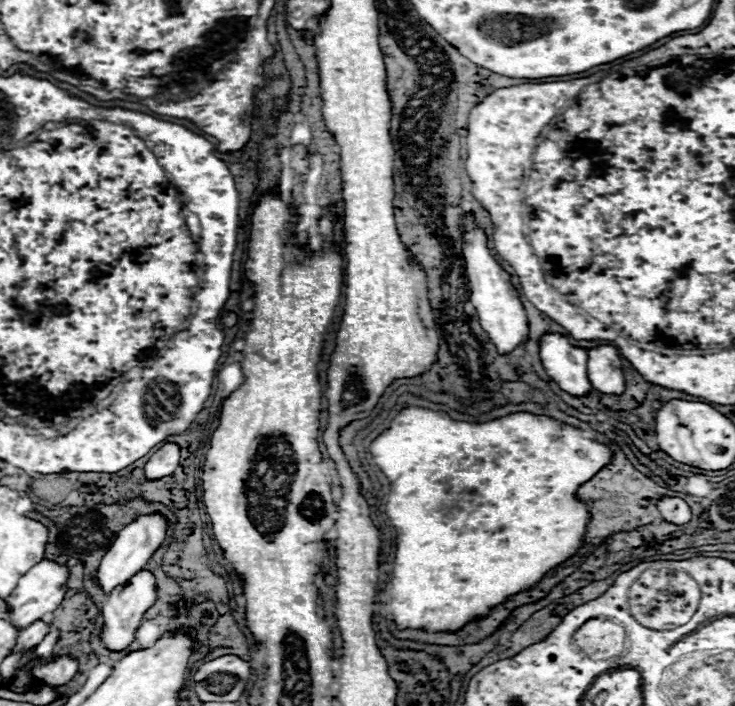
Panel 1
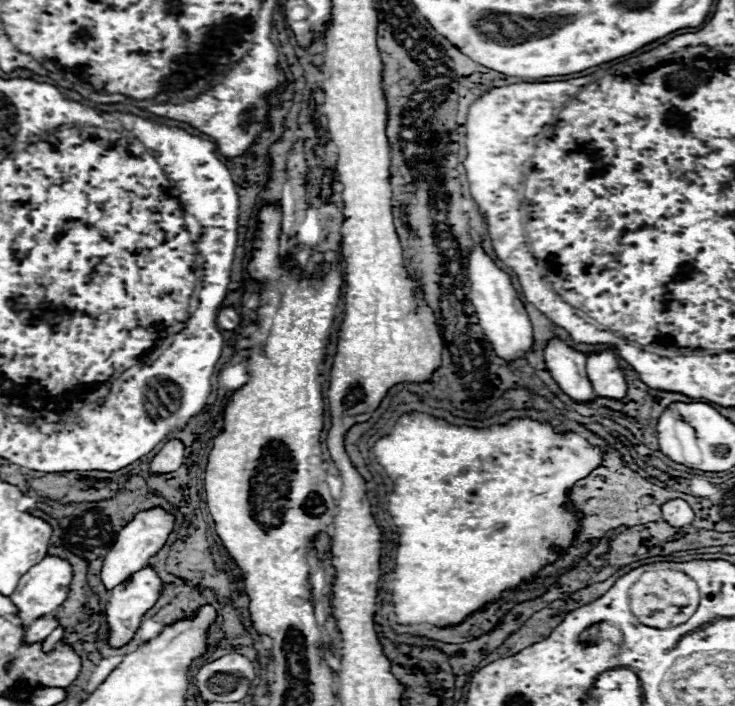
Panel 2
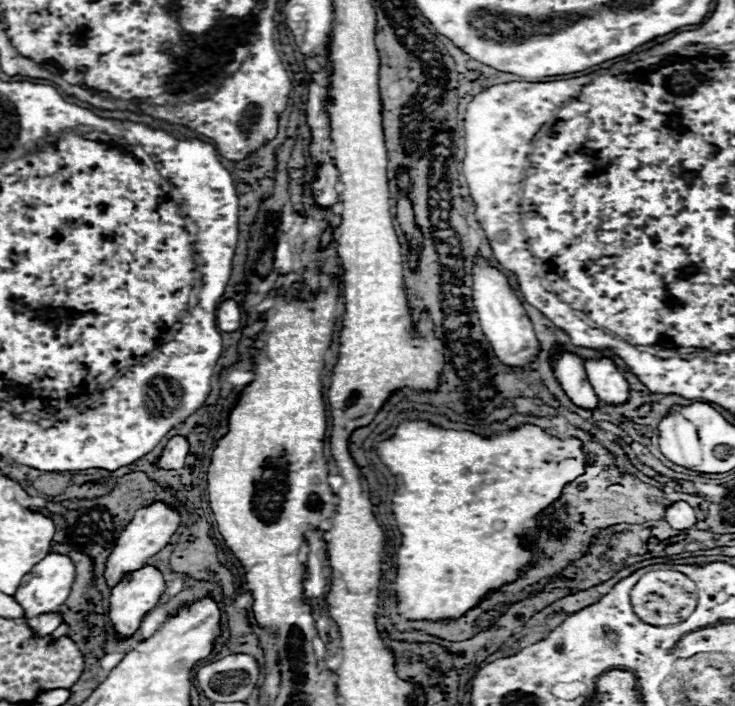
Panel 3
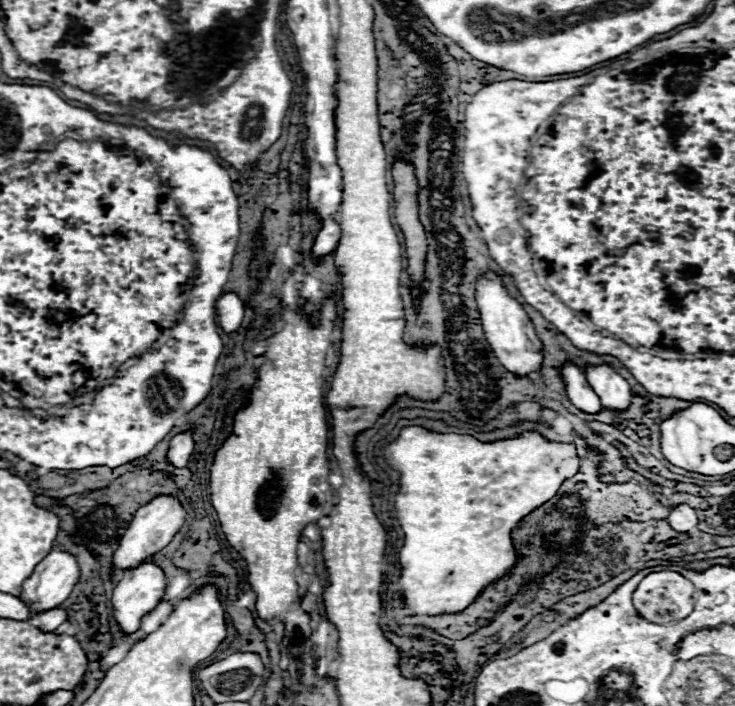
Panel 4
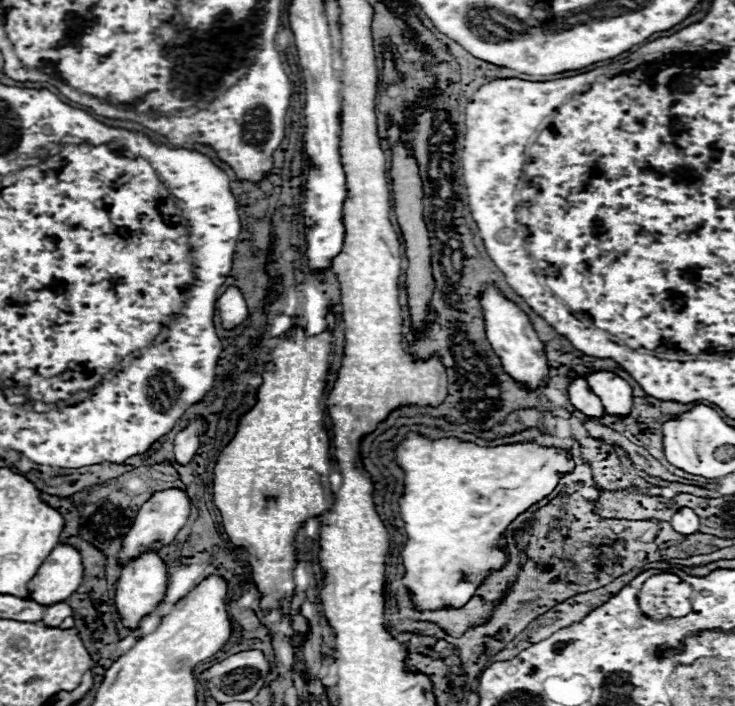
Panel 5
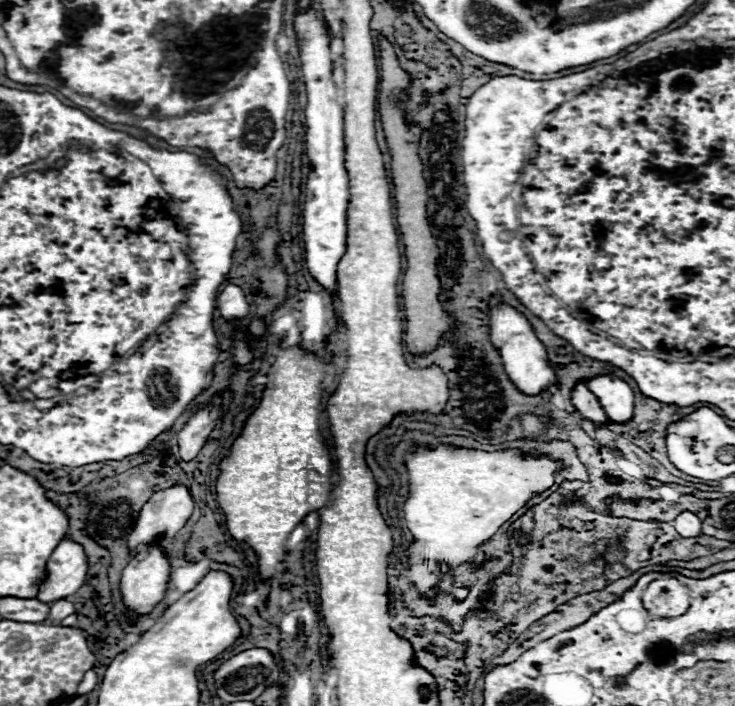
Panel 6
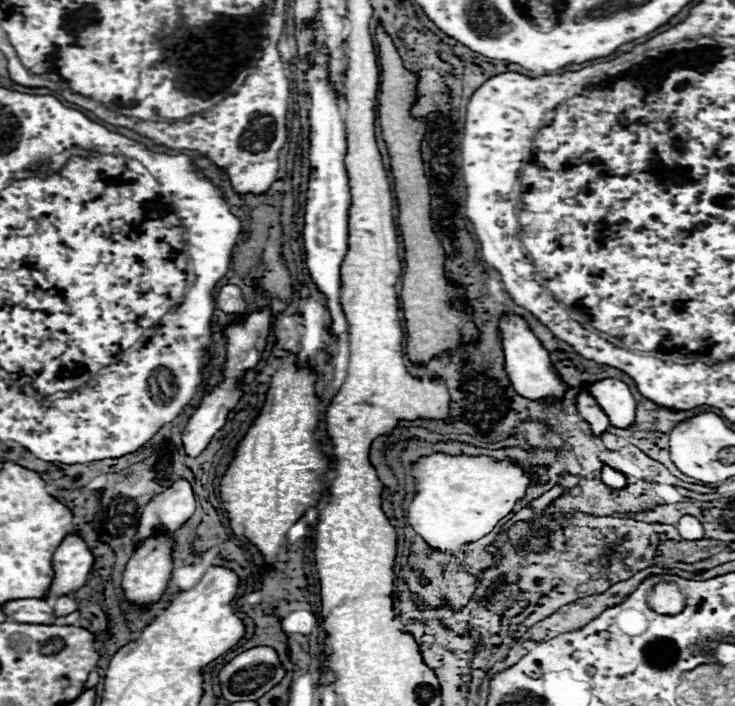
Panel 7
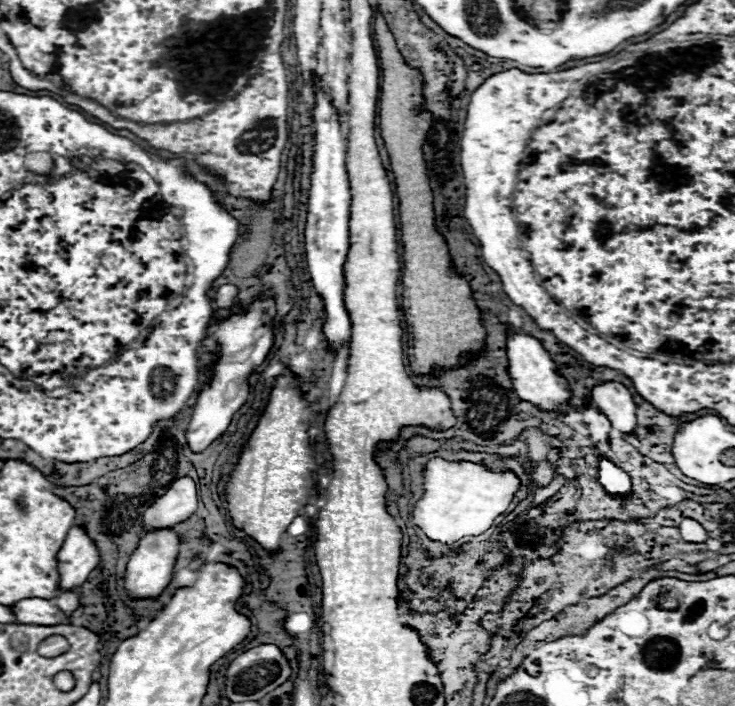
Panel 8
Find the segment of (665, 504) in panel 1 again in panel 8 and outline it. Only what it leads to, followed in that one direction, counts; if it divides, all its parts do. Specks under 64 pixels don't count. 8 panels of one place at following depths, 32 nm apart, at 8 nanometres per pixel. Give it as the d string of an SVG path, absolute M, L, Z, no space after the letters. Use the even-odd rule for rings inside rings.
M684 518L684 520L680 522L678 530L680 530L680 536L682 536L686 542L704 542L704 540L708 540L706 530L702 528L702 524L698 524L698 522L692 520L692 518Z

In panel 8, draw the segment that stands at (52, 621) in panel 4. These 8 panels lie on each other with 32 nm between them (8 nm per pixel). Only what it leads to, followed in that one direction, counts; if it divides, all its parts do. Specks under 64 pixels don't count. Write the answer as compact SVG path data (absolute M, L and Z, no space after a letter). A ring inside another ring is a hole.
M64 592L54 600L54 604L58 604L58 608L62 608L62 612L74 612L78 608L78 596L76 596L76 592Z

